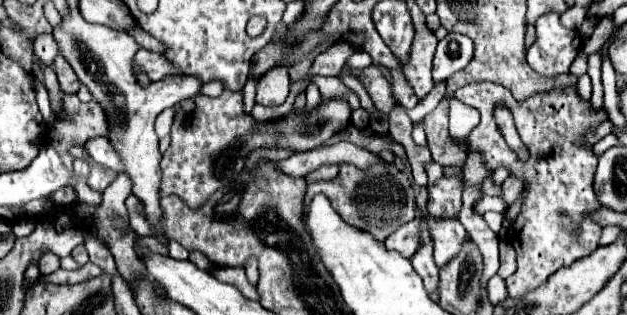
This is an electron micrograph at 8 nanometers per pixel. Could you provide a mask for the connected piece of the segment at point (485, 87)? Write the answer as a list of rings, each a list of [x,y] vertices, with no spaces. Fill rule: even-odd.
[[[479,82],[459,88],[453,96],[481,112],[479,126],[467,138],[457,140],[459,148],[465,152],[477,150],[489,172],[505,166],[511,176],[523,182],[521,212],[509,230],[509,242],[517,252],[517,270],[505,280],[509,296],[521,298],[545,284],[559,268],[571,266],[575,260],[585,258],[599,248],[603,226],[591,218],[593,212],[601,208],[593,190],[599,156],[593,152],[593,146],[585,146],[585,136],[595,132],[597,126],[609,116],[605,108],[593,110],[591,102],[581,98],[577,86],[537,92],[527,100],[517,102],[505,86],[495,82]],[[497,106],[503,106],[513,114],[517,132],[531,152],[527,162],[519,162],[505,144],[505,138],[495,122]]]

